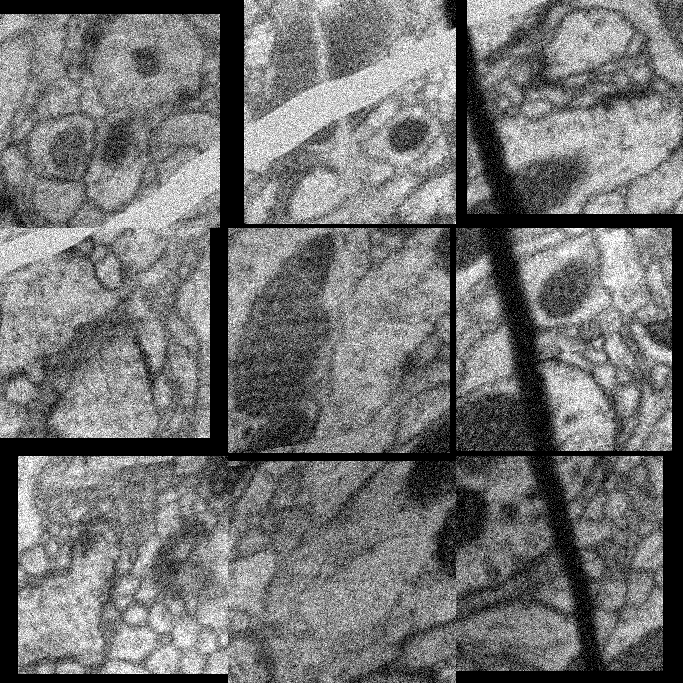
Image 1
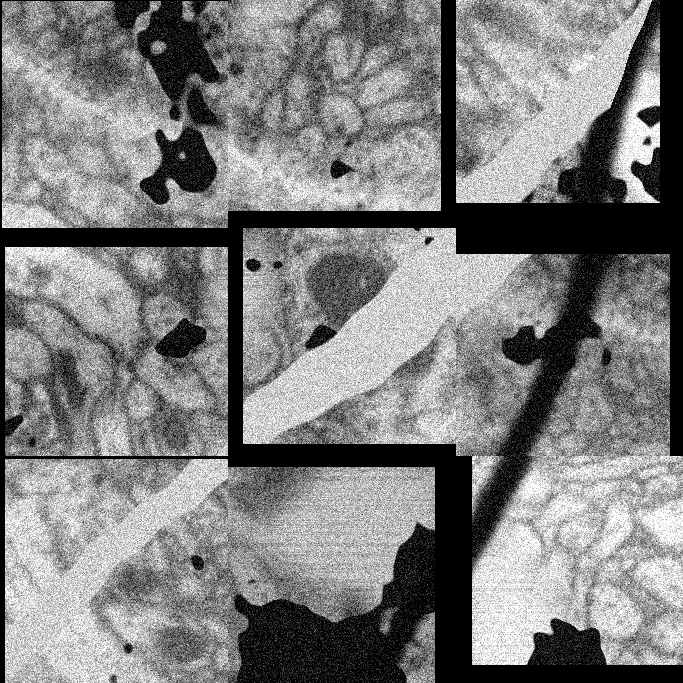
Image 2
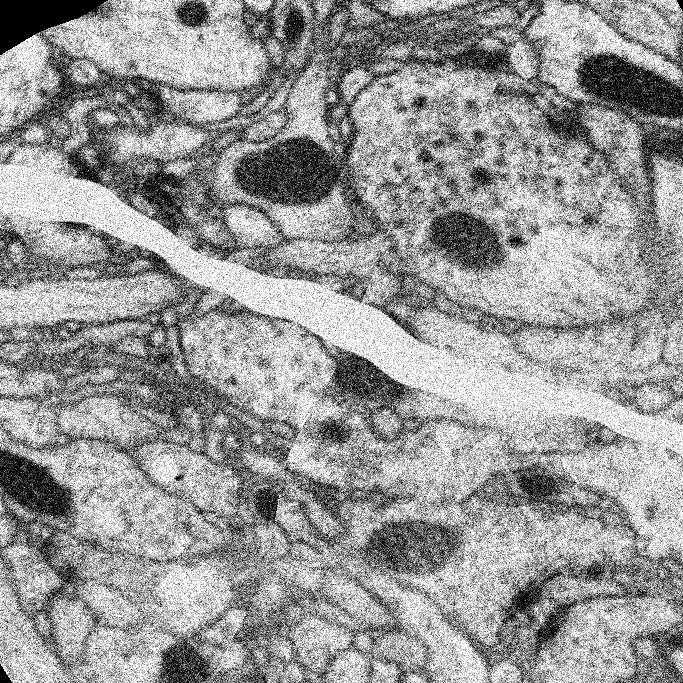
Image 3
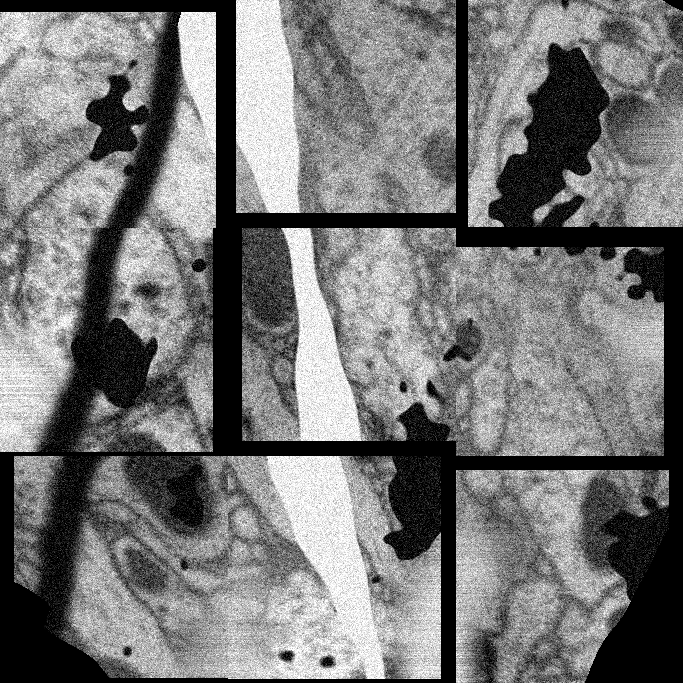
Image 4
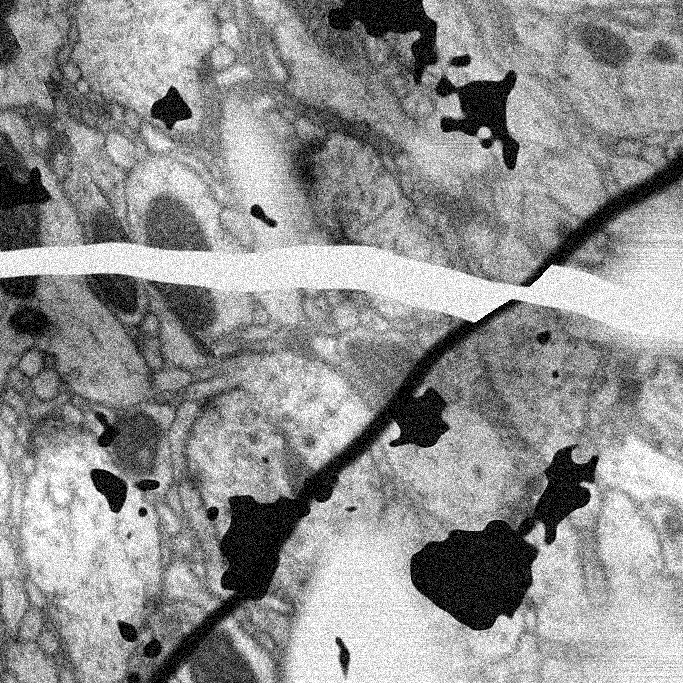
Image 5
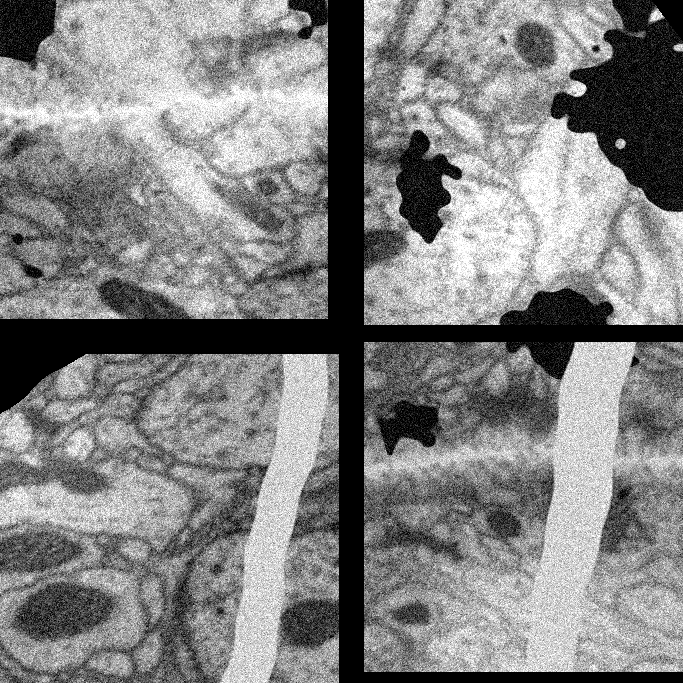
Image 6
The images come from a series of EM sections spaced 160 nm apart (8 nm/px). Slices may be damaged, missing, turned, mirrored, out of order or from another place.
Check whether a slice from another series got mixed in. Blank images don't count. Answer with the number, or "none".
2

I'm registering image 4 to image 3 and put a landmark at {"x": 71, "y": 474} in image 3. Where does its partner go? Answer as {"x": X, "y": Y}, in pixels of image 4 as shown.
{"x": 564, "y": 517}

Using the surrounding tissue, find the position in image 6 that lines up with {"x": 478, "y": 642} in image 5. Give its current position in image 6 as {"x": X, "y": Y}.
{"x": 673, "y": 315}

